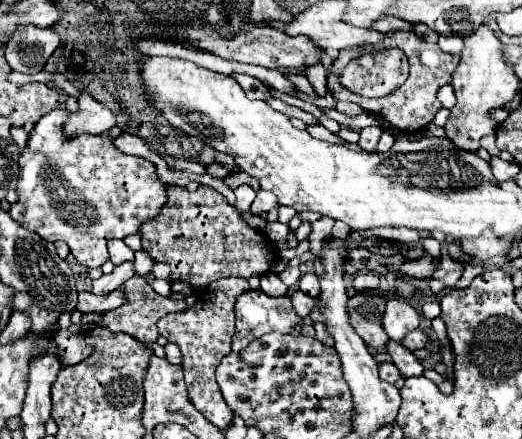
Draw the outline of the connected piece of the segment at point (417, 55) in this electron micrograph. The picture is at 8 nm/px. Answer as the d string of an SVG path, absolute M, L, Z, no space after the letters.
M394 31L388 35L386 39L386 45L388 47L398 47L400 51L404 51L404 55L408 57L410 61L410 75L408 75L408 81L404 85L400 85L396 91L380 97L380 99L367 99L348 91L346 87L340 85L340 73L344 71L344 67L364 55L366 51L370 53L372 49L370 47L360 47L360 49L344 49L338 53L338 57L334 59L334 65L332 65L332 71L328 75L328 89L334 93L334 97L338 101L352 101L352 103L358 103L360 107L364 107L364 111L370 111L370 113L378 113L382 119L386 119L388 123L392 123L396 129L400 131L410 131L410 133L416 133L416 131L422 131L428 123L432 123L434 115L440 111L440 101L436 99L436 93L442 85L448 85L452 81L452 71L458 67L458 61L460 57L458 55L448 55L444 53L436 43L428 43L424 39L420 39L414 31Z

